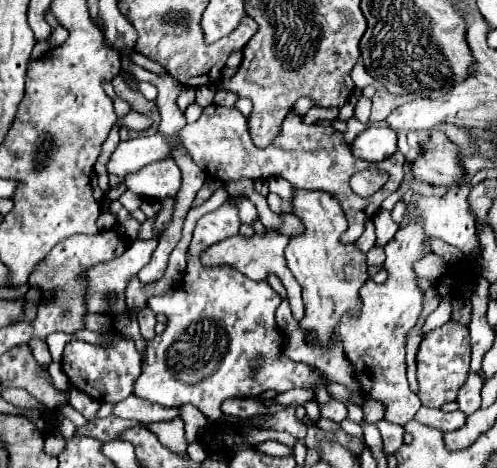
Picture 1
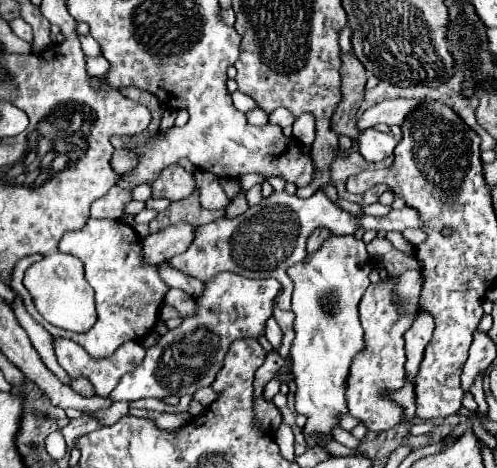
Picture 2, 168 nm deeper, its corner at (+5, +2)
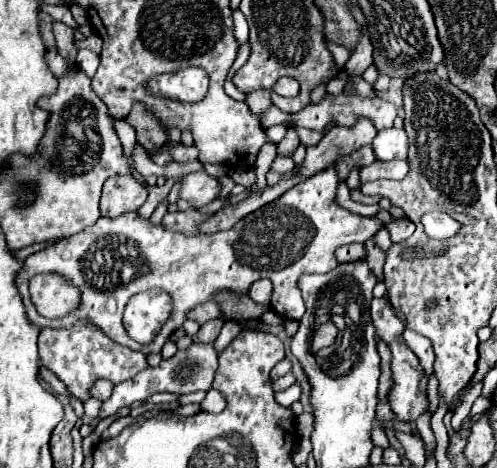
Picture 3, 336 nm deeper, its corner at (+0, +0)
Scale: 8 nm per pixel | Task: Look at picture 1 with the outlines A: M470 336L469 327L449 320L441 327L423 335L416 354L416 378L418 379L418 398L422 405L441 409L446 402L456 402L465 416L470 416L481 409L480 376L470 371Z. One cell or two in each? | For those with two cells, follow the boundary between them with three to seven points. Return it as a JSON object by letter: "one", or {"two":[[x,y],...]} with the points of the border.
{"A":{"two":[[469,370],[466,374],[466,379],[458,388],[455,401]]}}

